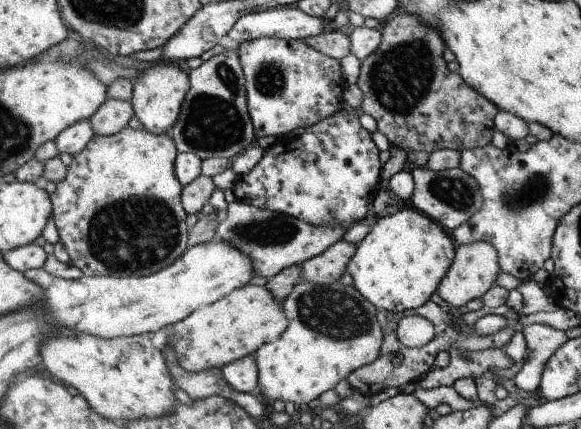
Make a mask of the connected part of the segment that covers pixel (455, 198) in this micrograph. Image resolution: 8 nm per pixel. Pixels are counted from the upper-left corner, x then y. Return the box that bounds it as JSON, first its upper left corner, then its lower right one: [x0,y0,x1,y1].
[410,167,484,230]

